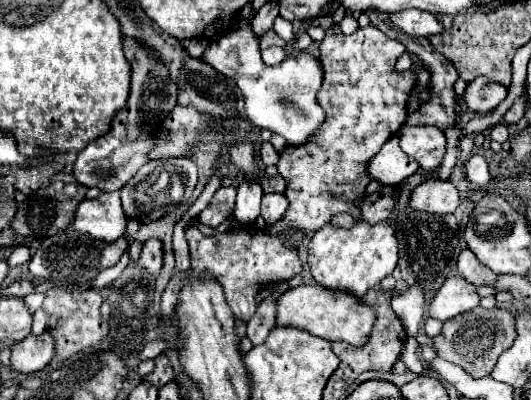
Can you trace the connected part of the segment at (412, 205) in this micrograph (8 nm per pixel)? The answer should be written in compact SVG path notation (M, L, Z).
M430 178L412 190L408 202L410 210L430 214L452 214L456 206L458 190L452 186L452 182L436 182Z

